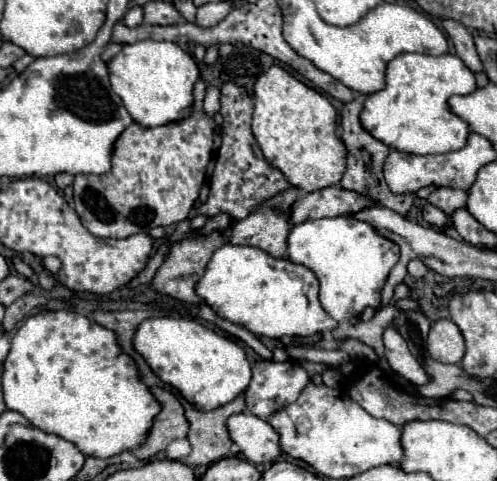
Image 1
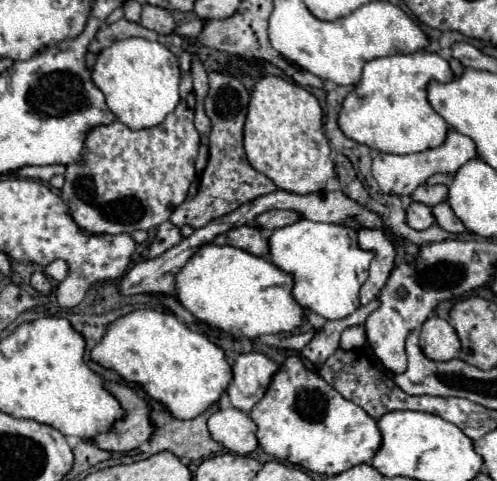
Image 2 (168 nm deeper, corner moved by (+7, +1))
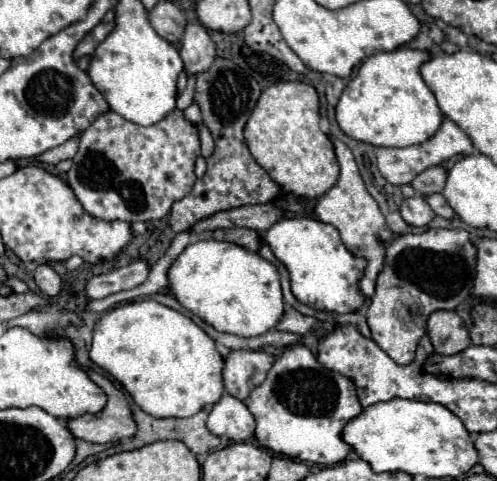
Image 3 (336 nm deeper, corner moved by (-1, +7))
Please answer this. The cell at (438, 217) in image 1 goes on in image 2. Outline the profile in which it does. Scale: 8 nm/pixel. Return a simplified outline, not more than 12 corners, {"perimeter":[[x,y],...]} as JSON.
{"perimeter":[[410,203],[406,223],[422,231],[434,223],[426,205]]}

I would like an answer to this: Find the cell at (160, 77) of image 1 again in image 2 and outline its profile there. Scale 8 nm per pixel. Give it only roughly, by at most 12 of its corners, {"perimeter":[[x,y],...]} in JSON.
{"perimeter":[[132,37],[98,53],[92,81],[134,131],[180,103],[178,61]]}

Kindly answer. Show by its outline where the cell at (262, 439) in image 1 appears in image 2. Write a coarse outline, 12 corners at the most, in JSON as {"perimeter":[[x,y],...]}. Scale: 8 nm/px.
{"perimeter":[[234,407],[208,419],[212,439],[238,455],[258,447],[256,425]]}

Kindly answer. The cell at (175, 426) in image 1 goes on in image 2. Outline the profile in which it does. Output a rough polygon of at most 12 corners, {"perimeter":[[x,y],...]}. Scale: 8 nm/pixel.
{"perimeter":[[104,381],[124,409],[110,431],[90,443],[106,451],[132,451],[148,441],[148,403],[122,383]]}

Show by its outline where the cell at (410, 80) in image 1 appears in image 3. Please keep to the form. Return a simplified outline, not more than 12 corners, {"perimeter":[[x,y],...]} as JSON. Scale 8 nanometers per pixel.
{"perimeter":[[428,51],[370,55],[336,121],[376,147],[426,141],[444,115]]}

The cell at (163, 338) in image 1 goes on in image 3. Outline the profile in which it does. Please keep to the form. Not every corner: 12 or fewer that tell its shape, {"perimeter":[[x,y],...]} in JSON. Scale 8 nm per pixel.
{"perimeter":[[154,299],[110,309],[90,359],[152,417],[220,401],[224,359]]}

